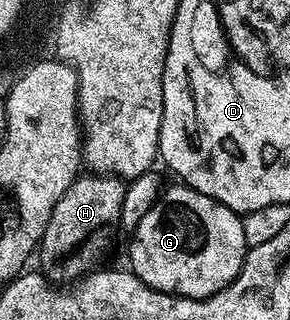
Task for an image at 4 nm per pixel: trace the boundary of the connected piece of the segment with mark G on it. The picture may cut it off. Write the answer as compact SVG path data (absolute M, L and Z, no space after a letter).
M186 185L171 187L162 192L154 205L141 217L133 229L135 240L131 243L130 270L145 285L170 295L184 295L190 299L204 299L225 289L237 277L243 258L249 250L243 220L234 211L221 205L213 197L205 197Z

